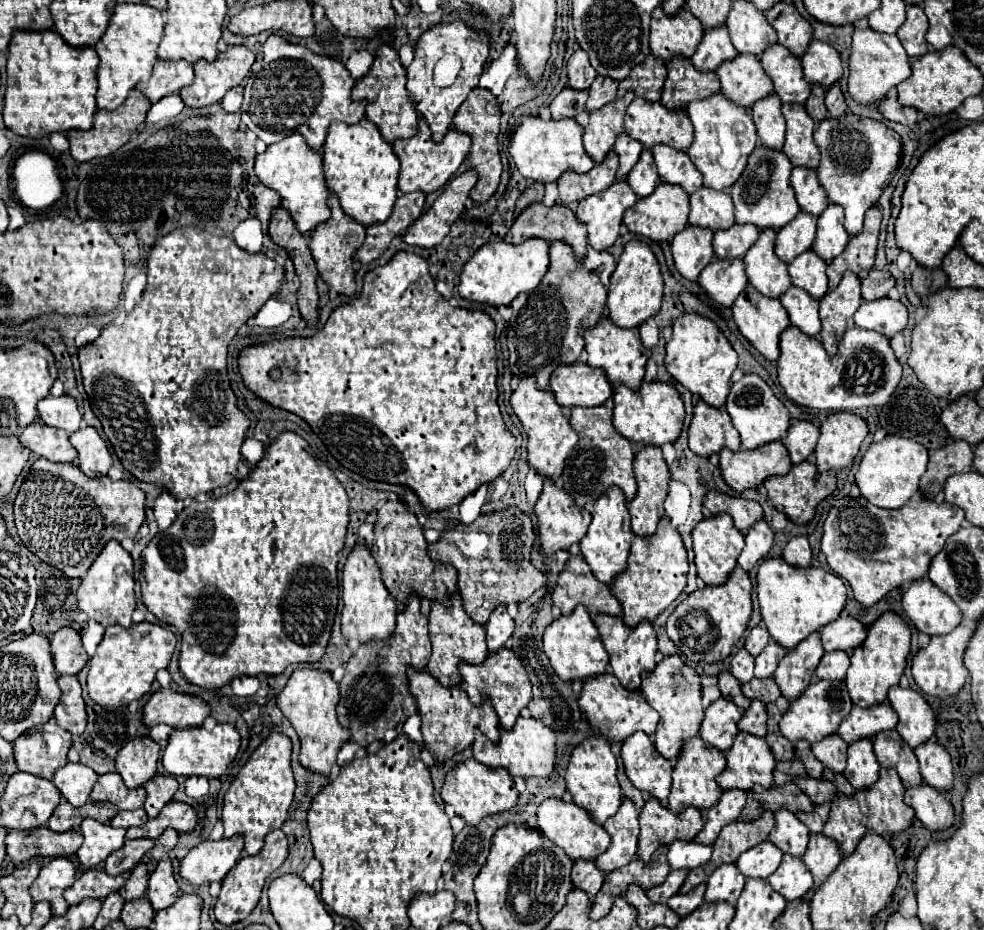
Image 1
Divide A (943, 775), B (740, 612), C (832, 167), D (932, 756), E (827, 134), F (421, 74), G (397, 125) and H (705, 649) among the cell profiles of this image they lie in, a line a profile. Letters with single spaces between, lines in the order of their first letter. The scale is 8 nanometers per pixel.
A D
B H
C E
F
G

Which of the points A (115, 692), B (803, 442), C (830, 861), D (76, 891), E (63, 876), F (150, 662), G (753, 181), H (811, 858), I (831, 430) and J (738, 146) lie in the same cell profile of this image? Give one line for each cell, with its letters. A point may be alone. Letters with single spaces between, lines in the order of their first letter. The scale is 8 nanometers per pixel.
A F
B
C H
D
E
G
I
J

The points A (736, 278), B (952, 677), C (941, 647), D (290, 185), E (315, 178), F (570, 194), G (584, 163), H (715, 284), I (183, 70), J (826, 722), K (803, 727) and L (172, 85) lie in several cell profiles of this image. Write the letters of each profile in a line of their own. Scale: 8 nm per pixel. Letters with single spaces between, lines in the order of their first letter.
A H
B C
D E
F
G
I L
J K

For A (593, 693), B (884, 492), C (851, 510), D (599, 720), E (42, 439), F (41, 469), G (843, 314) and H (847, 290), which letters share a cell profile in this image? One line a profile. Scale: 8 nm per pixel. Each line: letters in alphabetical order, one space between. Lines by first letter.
A D
B
C
E
F
G H

